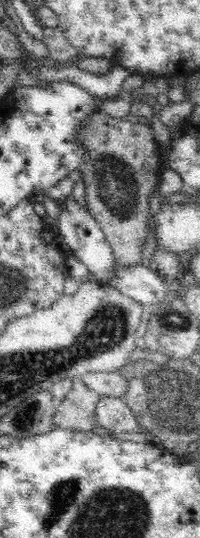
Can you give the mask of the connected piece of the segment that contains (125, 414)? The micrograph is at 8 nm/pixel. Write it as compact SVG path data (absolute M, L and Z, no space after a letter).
M102 396L95 408L95 419L100 427L115 432L143 431L125 397Z

